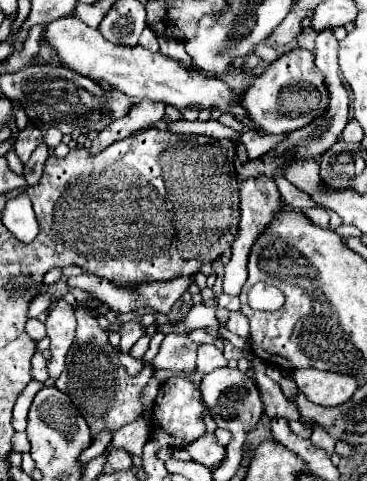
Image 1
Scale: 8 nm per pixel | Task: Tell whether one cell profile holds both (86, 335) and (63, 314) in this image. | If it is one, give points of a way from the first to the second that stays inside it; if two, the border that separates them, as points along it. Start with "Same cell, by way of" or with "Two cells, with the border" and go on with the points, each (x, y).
Two cells, with the border (55, 380), (65, 369), (67, 354), (74, 344), (74, 337), (77, 331), (77, 319), (76, 315), (74, 315), (75, 306)

